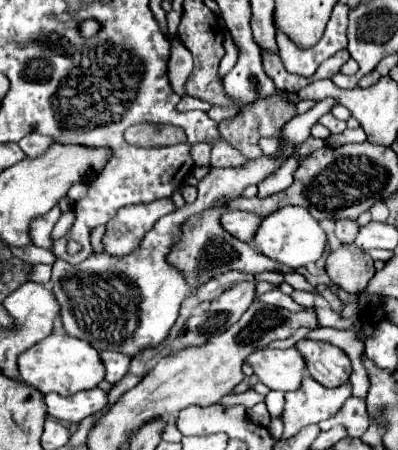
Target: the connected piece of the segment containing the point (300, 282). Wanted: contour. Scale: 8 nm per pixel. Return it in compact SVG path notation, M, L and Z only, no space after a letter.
M297 272L281 273L281 275L284 277L284 281L290 284L295 290L304 290L309 292L313 290L307 280Z

